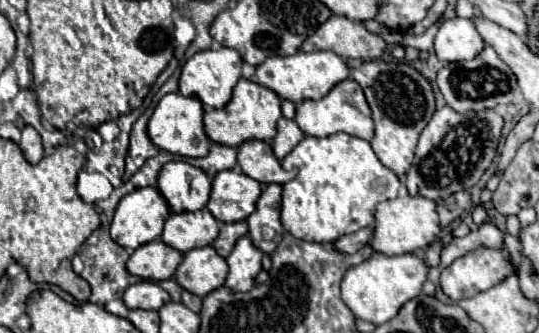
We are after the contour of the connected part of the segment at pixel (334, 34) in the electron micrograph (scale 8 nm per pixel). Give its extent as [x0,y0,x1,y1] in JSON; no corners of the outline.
[302,16,386,58]

